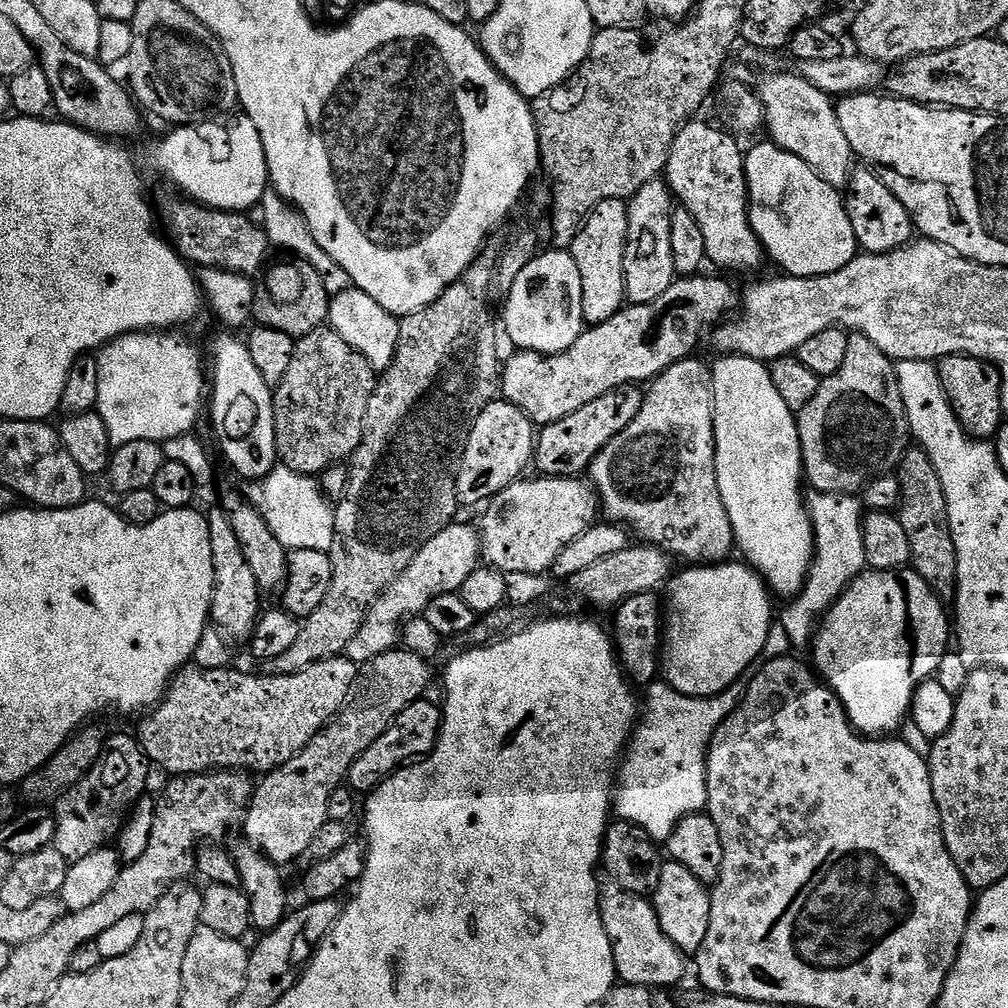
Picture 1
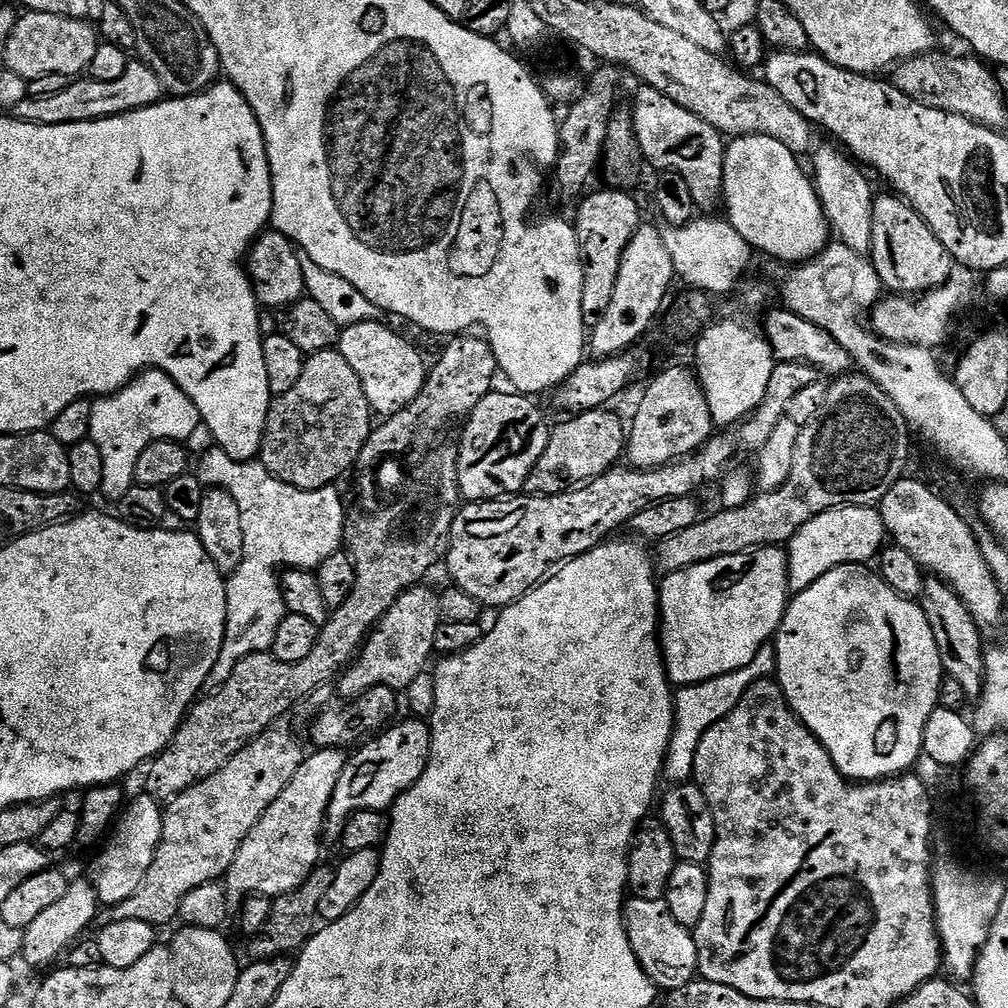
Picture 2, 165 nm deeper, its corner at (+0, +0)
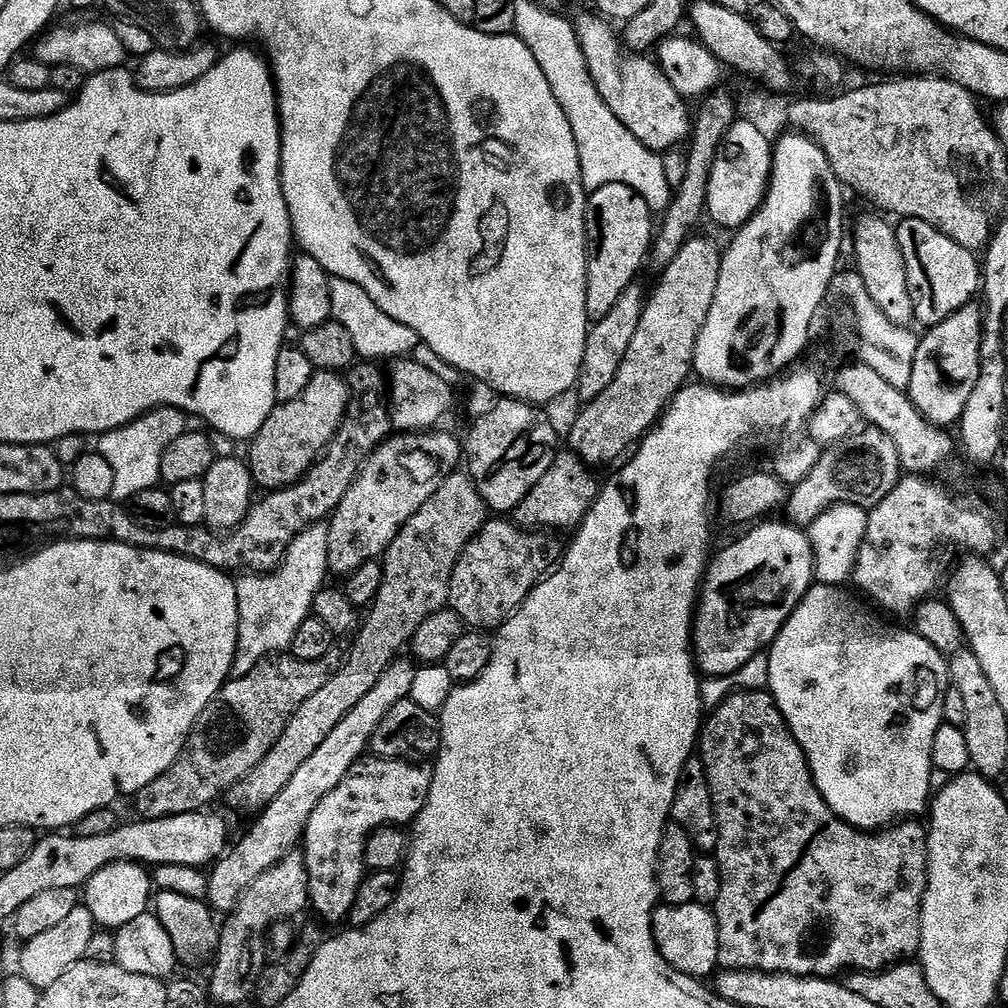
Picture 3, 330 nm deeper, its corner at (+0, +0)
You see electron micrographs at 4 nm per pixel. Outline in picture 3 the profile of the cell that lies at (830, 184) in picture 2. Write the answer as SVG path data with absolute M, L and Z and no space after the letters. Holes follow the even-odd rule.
M864 216L856 224L856 233L850 236L850 252L856 255L855 271L859 272L866 284L875 306L894 324L908 326L913 323L910 286L906 278L906 262L898 246L895 227L887 224L885 217ZM884 219L884 220L883 220Z

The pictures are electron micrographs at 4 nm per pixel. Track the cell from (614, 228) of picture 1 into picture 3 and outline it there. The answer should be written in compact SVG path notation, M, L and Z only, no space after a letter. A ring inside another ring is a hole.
M611 184L602 186L587 197L584 206L584 233L588 236L588 273L586 274L586 310L593 321L606 318L610 310L626 294L632 284L637 283L636 275L640 267L645 267L650 256L650 249L654 239L654 214L649 211L646 202L637 192L630 190L630 186Z

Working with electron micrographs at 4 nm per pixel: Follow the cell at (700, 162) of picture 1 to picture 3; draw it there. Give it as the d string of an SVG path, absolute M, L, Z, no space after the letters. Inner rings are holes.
M589 10L575 17L574 27L590 78L594 78L594 86L598 86L602 102L610 106L614 118L618 118L618 122L622 122L622 126L626 126L626 130L630 130L630 134L634 134L634 138L638 138L638 142L651 152L663 154L679 149L689 139L694 120L690 112L688 116L685 97L670 86L670 78L666 78L659 63L655 59L647 60L647 55L625 50L617 29L615 32L612 29L615 27L595 11Z

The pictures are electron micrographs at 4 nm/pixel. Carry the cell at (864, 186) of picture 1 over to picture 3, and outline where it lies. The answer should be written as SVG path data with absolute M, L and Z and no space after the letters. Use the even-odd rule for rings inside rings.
M903 218L895 225L895 230L902 258L906 262L912 315L917 325L924 324L925 329L930 329L977 299L982 288L982 264L970 250L958 246L954 238L946 238L942 230L930 226L930 222L922 222L922 218Z

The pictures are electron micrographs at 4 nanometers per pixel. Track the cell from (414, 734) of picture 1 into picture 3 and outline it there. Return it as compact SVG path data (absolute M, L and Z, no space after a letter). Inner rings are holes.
M361 758L352 769L346 774L346 778L342 778L342 782L338 782L338 786L334 786L334 790L330 790L330 794L326 794L326 798L322 798L322 802L318 802L318 810L314 810L314 814L310 814L310 822L304 827L304 838L302 841L302 859L304 861L304 869L308 872L308 898L310 901L311 911L316 911L322 919L328 924L336 924L347 921L348 911L351 910L354 904L354 898L358 894L360 884L363 882L366 875L364 867L364 843L368 841L368 835L375 828L386 828L389 826L408 826L416 819L417 814L422 810L422 806L426 806L426 798L430 794L430 786L432 785L432 768L426 766L423 768L423 763L413 762L411 759L405 758L402 760L378 760L375 758Z

